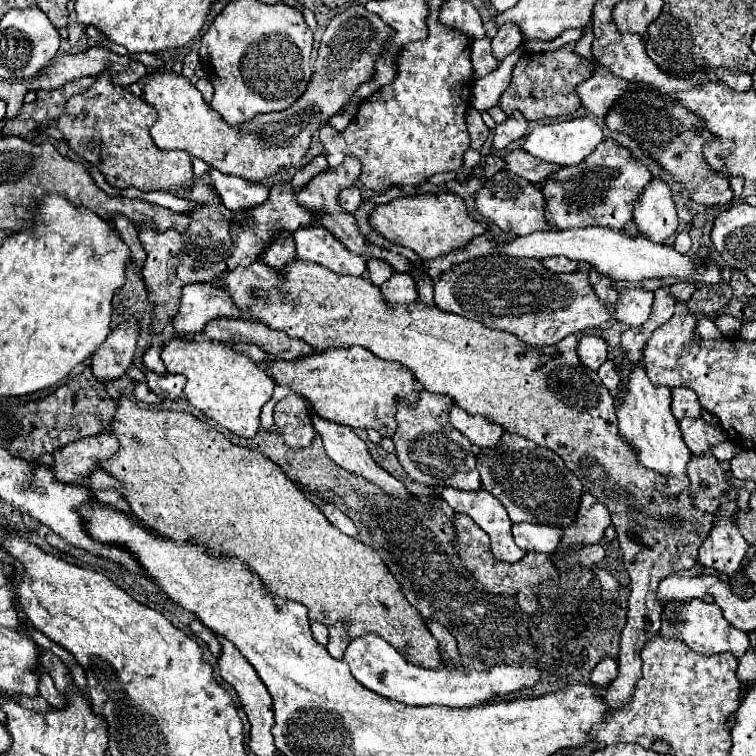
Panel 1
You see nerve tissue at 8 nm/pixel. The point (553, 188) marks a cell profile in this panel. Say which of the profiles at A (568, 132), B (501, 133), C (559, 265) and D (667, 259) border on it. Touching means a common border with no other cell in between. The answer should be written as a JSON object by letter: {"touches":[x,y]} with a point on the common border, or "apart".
{"A":{"touches":[583,159]},"B":"apart","C":"apart","D":{"touches":[589,226]}}

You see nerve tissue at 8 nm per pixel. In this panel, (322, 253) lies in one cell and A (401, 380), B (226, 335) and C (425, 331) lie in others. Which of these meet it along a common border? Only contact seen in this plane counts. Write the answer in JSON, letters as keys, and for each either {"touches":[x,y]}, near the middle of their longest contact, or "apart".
{"A":"apart","B":"apart","C":{"touches":[328,268]}}

